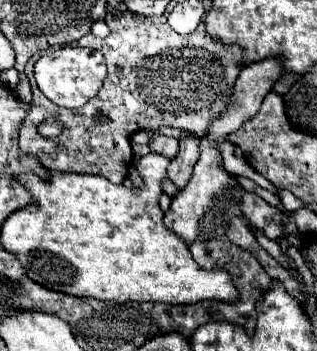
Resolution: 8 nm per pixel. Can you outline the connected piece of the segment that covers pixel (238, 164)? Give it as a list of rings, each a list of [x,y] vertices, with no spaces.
[[[225,140],[219,148],[221,148],[221,154],[223,154],[223,162],[225,162],[225,170],[227,170],[227,172],[231,172],[231,174],[235,174],[235,176],[247,176],[247,178],[251,178],[255,184],[259,184],[259,186],[275,192],[275,190],[273,190],[273,184],[269,184],[267,178],[263,178],[261,174],[257,174],[243,158],[237,158],[237,156],[233,154],[235,146],[233,146],[229,140]]]

